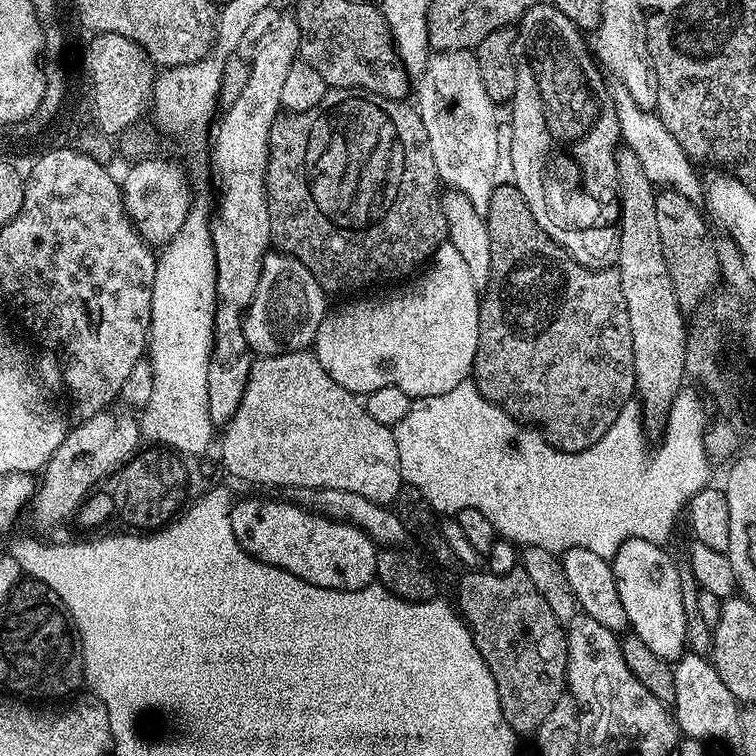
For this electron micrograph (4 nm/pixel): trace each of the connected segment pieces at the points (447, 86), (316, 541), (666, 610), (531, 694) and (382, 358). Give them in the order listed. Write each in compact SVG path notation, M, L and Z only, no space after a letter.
M454 48L451 52L436 52L435 54L429 55L428 64L425 66L423 72L418 76L420 85L415 85L414 96L416 92L416 100L414 99L415 107L420 113L422 122L426 126L426 138L430 142L430 154L434 154L434 166L436 167L436 173L440 176L441 181L451 191L461 192L466 199L470 202L470 206L474 206L474 210L478 210L481 214L487 213L488 207L490 206L490 194L492 189L496 187L494 178L494 166L497 161L498 155L498 118L496 118L496 112L498 112L497 105L493 104L490 94L486 94L486 86L482 86L482 74L478 74L478 62L476 61L475 55L467 48Z
M248 496L231 505L234 538L254 558L278 566L314 586L358 590L376 580L377 545L360 528L289 502Z
M634 538L624 543L611 557L614 582L618 586L618 598L626 609L628 628L658 654L675 662L684 655L687 645L686 611L683 610L680 571L675 562L664 553L661 545Z
M518 566L506 574L488 580L464 580L456 588L459 615L472 631L478 654L486 662L494 682L498 686L498 698L508 725L517 734L535 734L538 726L550 715L550 709L566 694L568 682L568 638L565 625L554 618L554 610L546 603L546 598L538 594L534 582Z
M442 243L423 271L393 288L396 289L385 296L356 300L333 312L332 309L325 311L314 345L322 370L326 370L338 386L357 394L382 390L382 386L398 386L407 396L423 398L446 394L446 390L454 390L454 386L465 383L478 350L481 293L470 278L470 270L462 254L458 254L452 244Z

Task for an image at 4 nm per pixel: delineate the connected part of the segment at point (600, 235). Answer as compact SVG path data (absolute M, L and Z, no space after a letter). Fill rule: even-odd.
M542 2L538 6L526 10L526 14L520 16L515 33L516 89L510 101L510 109L512 108L510 123L513 130L513 146L510 149L514 162L516 189L522 194L522 198L526 198L526 206L530 206L530 214L534 214L534 222L538 222L540 229L551 240L561 244L578 263L587 268L613 267L616 263L616 255L618 254L618 246L620 245L620 226L617 223L620 219L620 187L618 186L616 150L621 143L621 138L616 104L612 100L609 85L604 85L605 77L602 75L601 69L594 59L594 52L590 47L589 41L584 41L585 33L577 28L574 22L570 22L570 18L566 18L566 14L562 14L562 10L558 10L555 3Z

